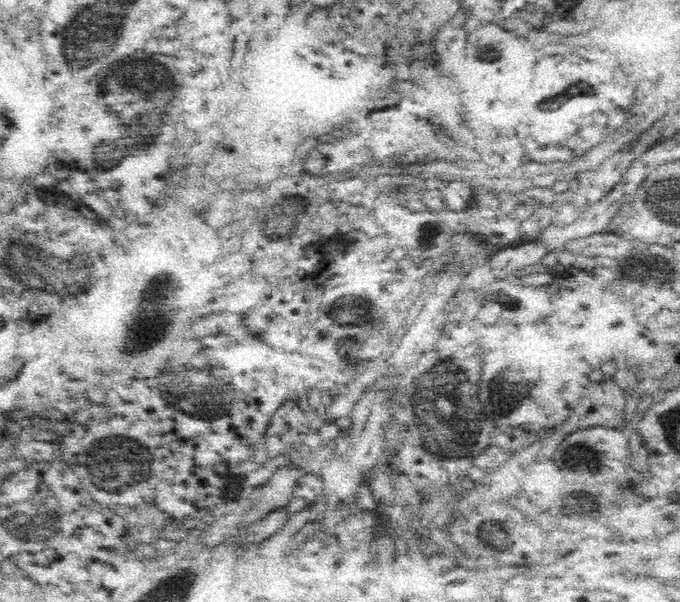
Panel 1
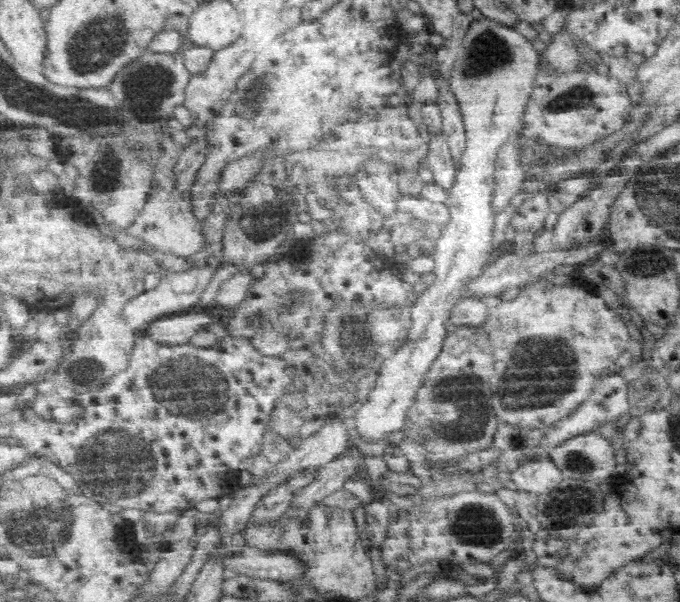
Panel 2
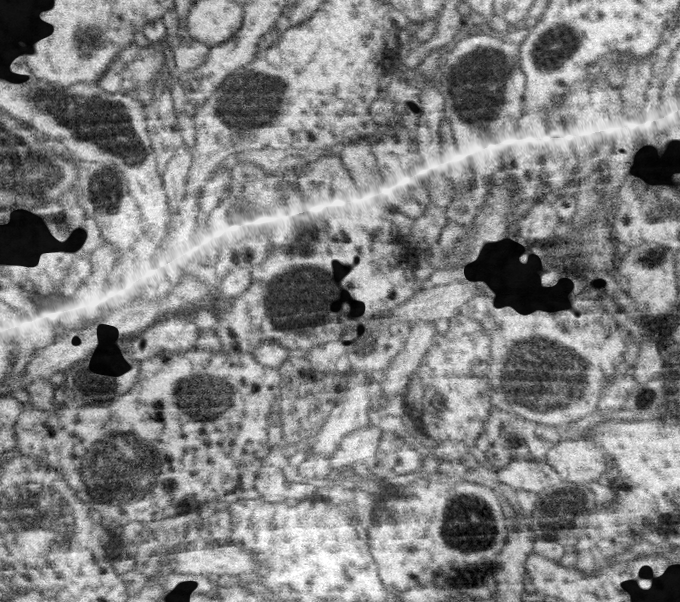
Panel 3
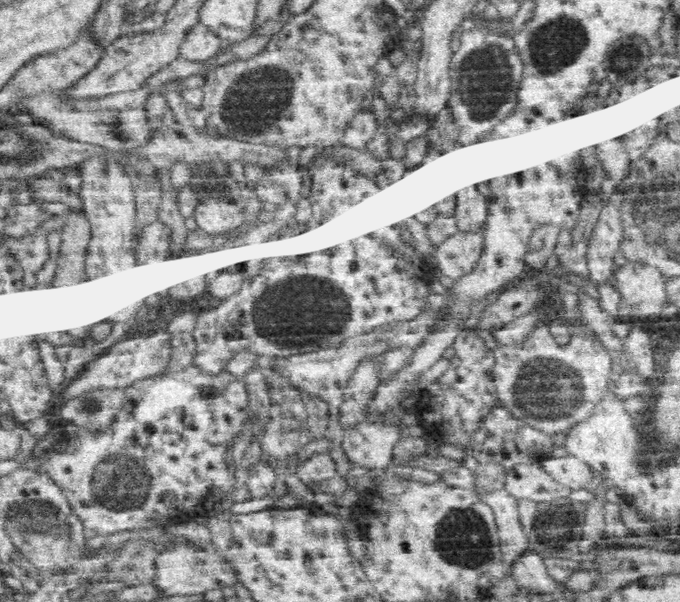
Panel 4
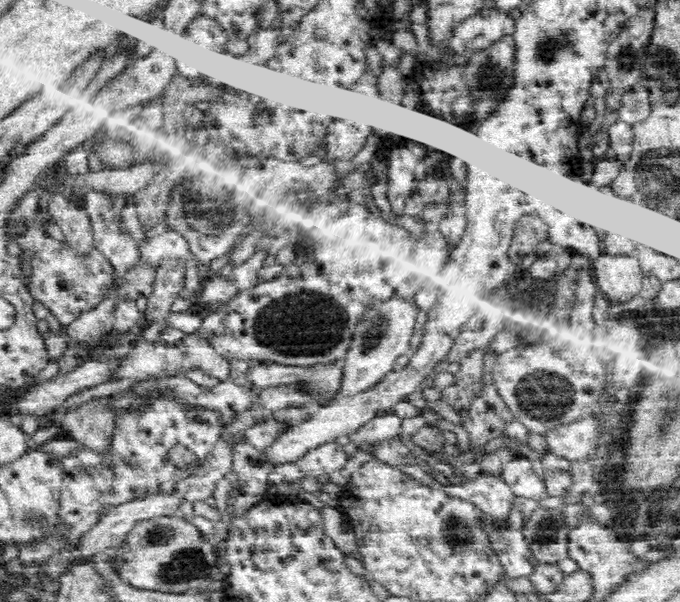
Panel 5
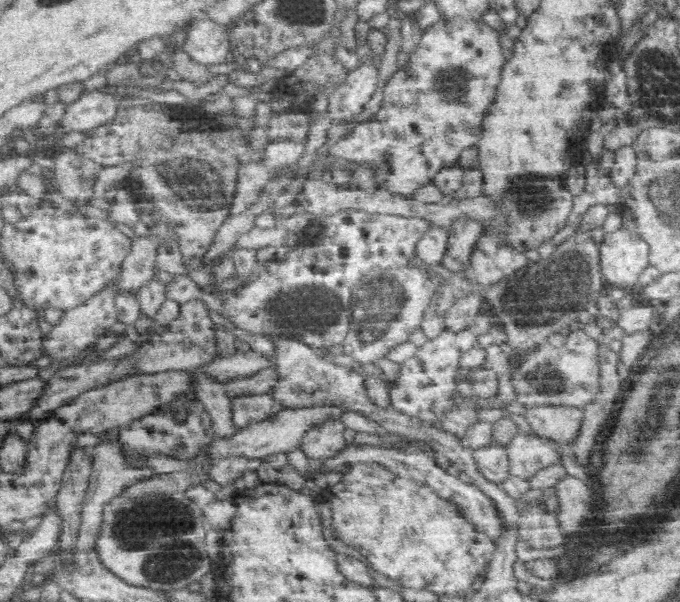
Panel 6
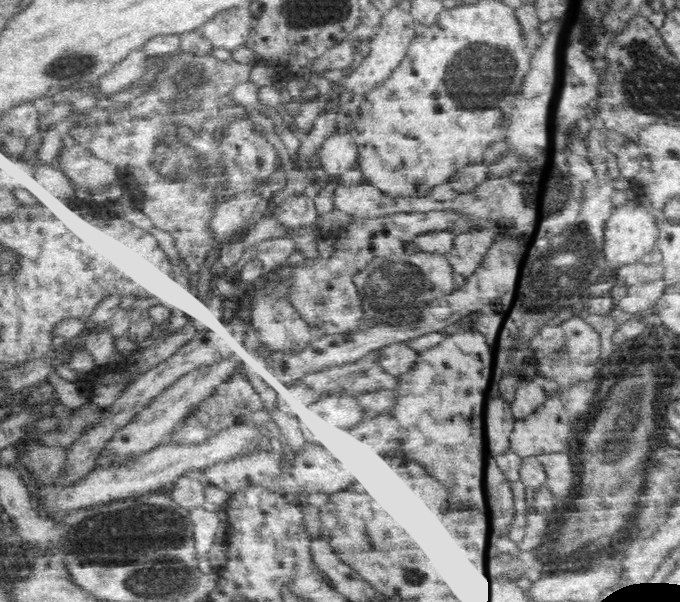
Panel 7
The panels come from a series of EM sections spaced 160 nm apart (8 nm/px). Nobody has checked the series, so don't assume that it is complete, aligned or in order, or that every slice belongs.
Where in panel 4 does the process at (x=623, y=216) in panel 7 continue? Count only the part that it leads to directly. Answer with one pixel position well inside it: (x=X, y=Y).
(x=644, y=287)

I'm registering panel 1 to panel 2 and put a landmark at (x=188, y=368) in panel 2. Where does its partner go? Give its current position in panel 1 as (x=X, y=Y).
(x=193, y=368)

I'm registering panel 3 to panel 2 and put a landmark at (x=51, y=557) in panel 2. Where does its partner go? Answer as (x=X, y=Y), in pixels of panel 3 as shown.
(x=51, y=568)

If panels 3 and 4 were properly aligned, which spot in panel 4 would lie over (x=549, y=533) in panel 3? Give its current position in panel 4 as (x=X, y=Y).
(x=552, y=545)

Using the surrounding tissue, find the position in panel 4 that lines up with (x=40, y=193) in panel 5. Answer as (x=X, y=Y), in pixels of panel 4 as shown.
(x=36, y=161)

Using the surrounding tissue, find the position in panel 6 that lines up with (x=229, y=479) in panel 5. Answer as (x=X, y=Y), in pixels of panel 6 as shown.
(x=228, y=468)

